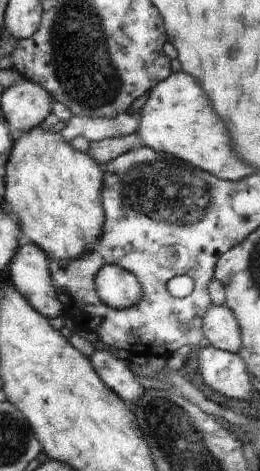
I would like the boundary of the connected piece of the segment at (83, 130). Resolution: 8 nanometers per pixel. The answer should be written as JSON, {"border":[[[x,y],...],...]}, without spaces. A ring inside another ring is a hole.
{"border":[[[130,109],[117,117],[103,119],[73,115],[61,130],[60,136],[65,143],[71,143],[76,137],[85,138],[91,143],[138,133],[140,114],[129,111]]]}

